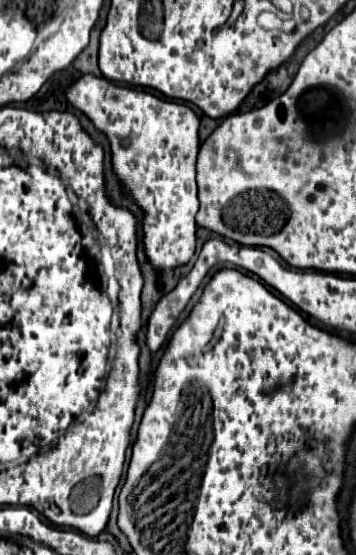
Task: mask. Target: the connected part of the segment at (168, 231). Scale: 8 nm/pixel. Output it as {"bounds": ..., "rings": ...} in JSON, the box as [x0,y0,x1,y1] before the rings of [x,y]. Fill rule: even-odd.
{"bounds":[67,75,199,269],"rings":[[[83,75],[67,89],[67,99],[73,107],[81,109],[99,131],[103,131],[111,143],[113,169],[119,175],[125,191],[137,201],[137,205],[145,211],[143,231],[145,231],[145,253],[155,269],[173,269],[185,265],[195,253],[195,215],[199,211],[197,185],[195,185],[195,161],[199,151],[199,119],[197,115],[181,103],[165,101],[155,97],[153,93],[117,87],[105,77]]]}

